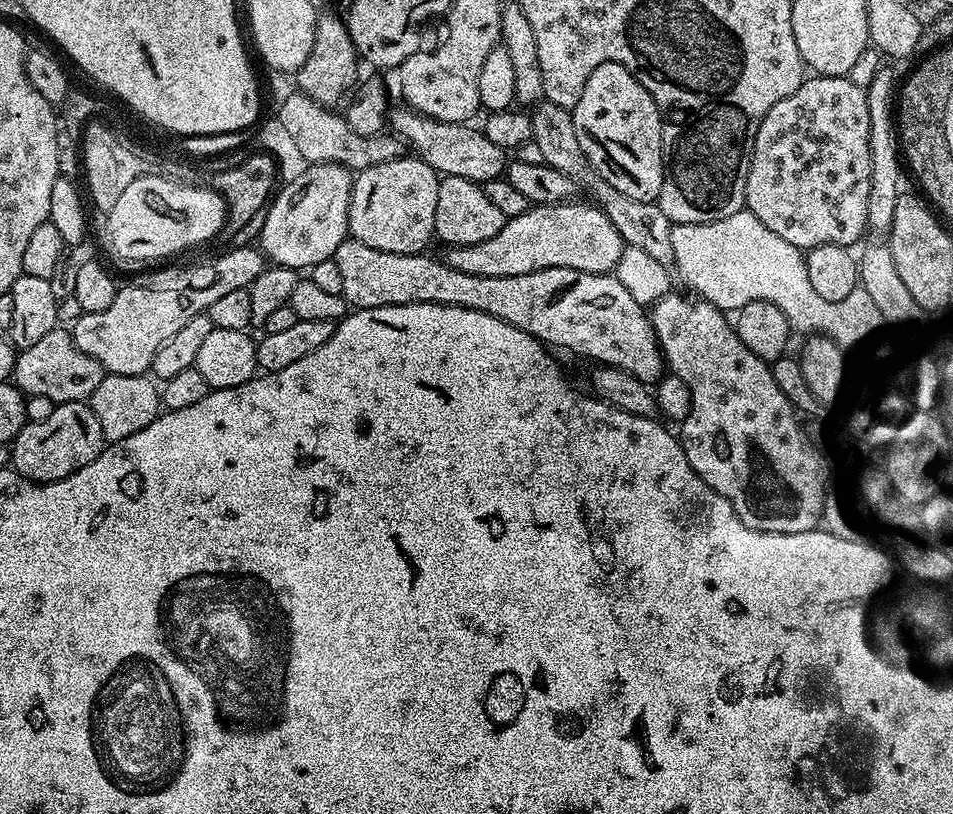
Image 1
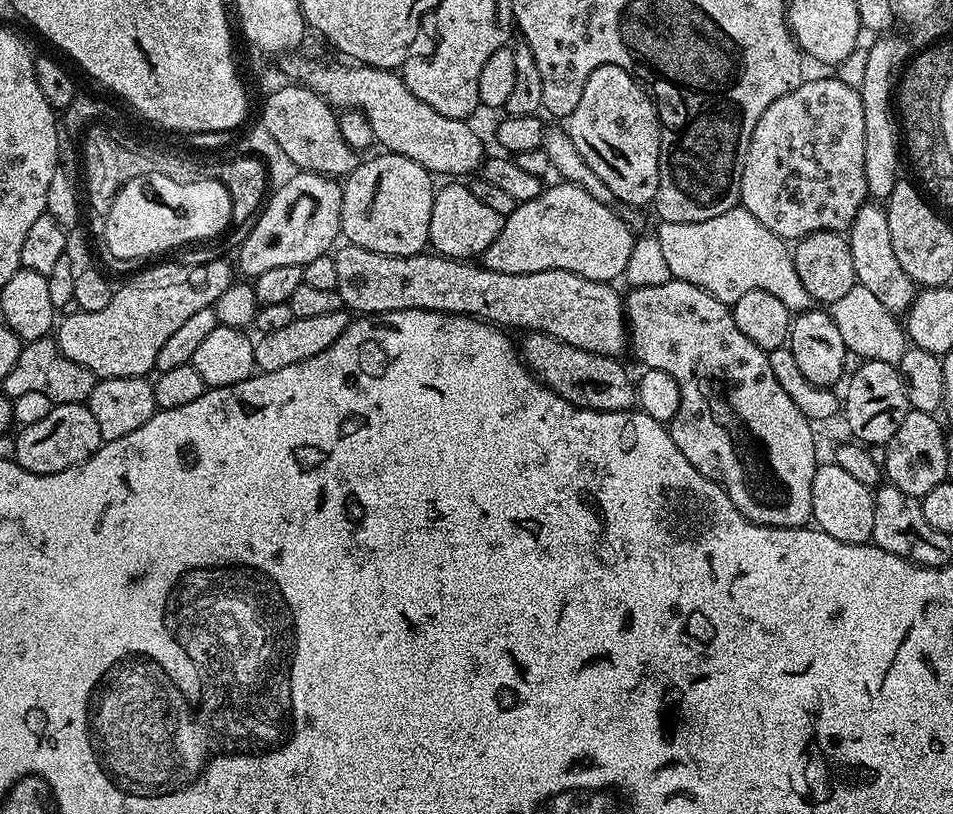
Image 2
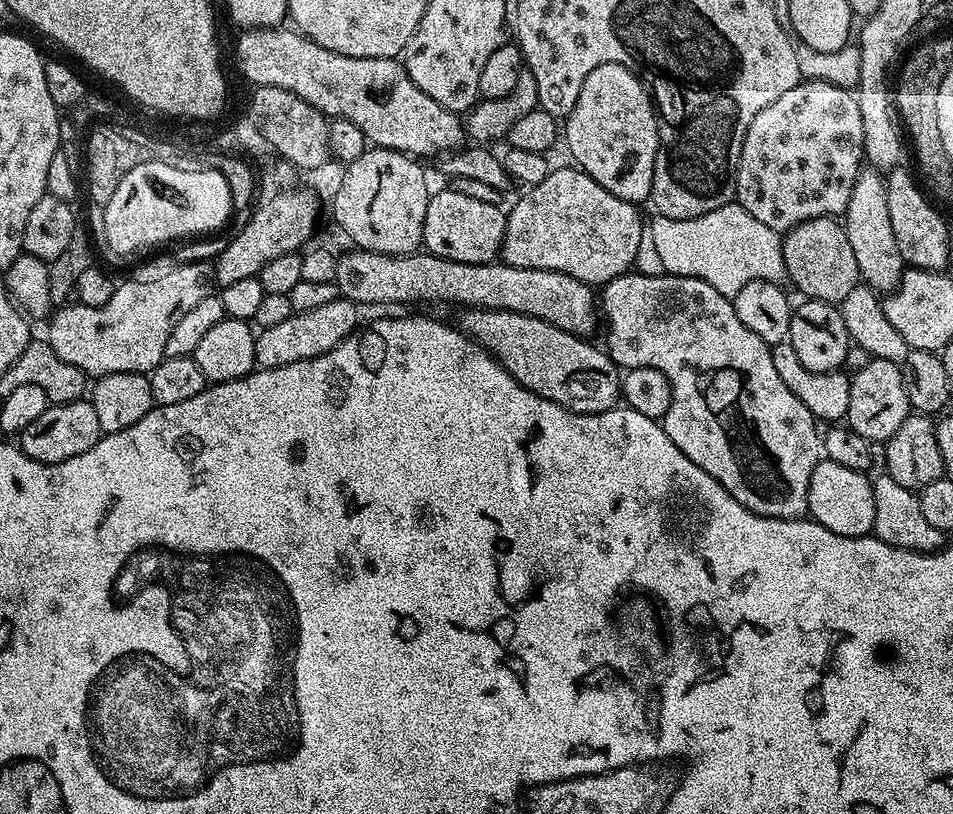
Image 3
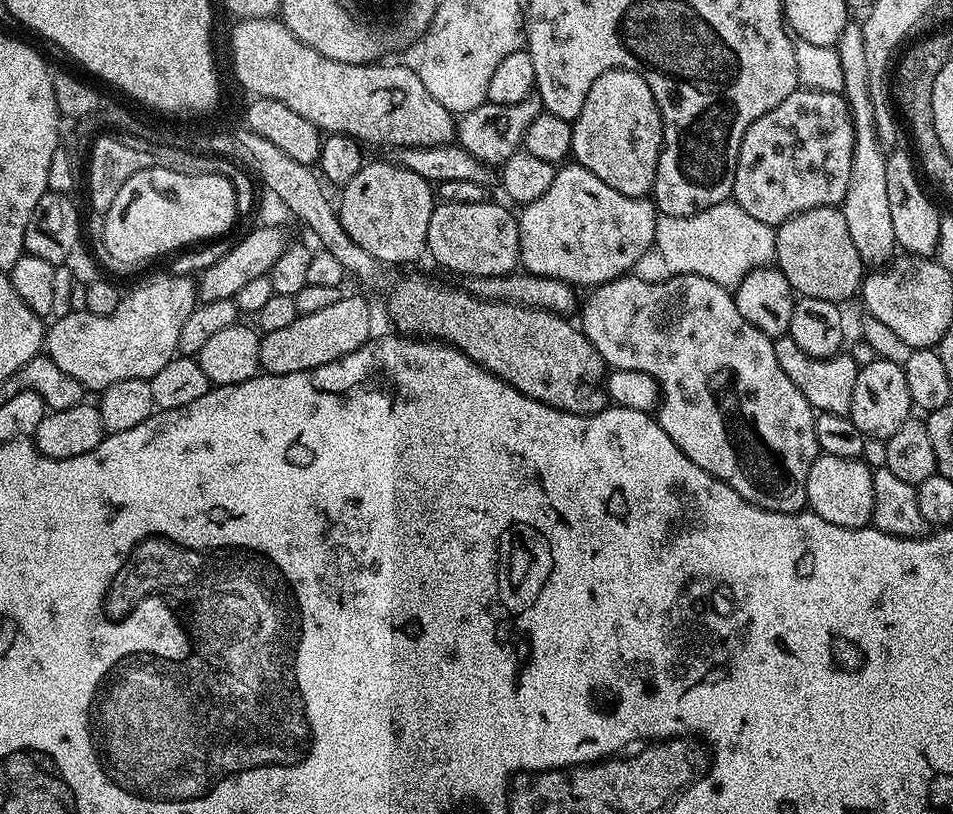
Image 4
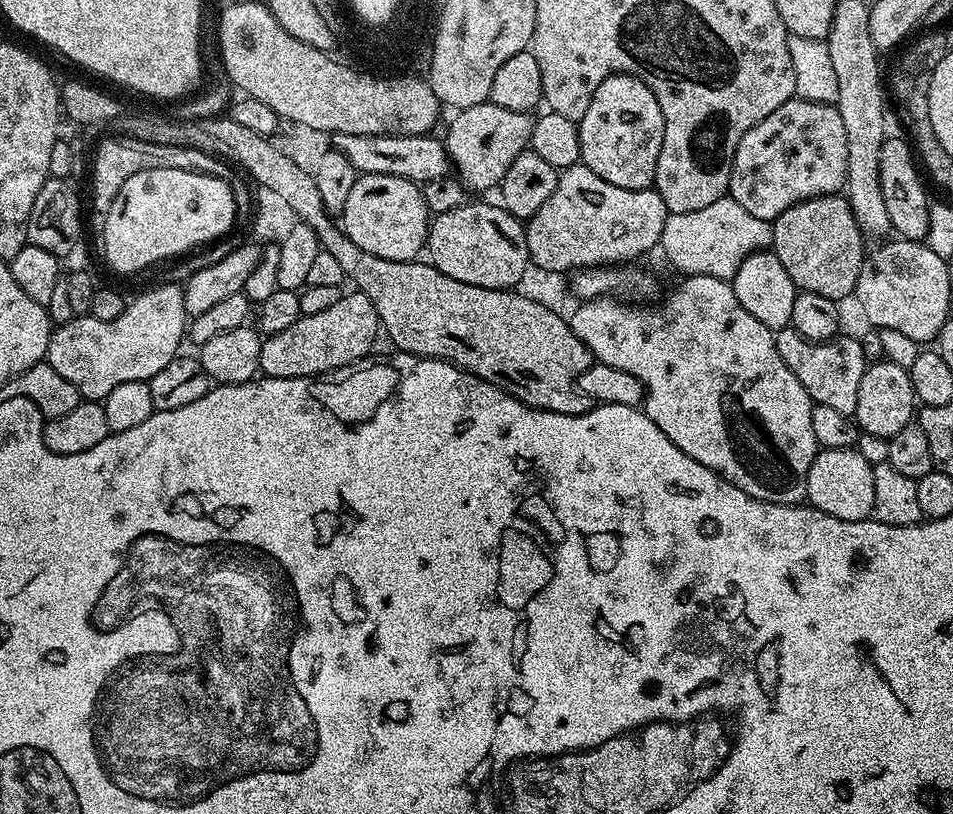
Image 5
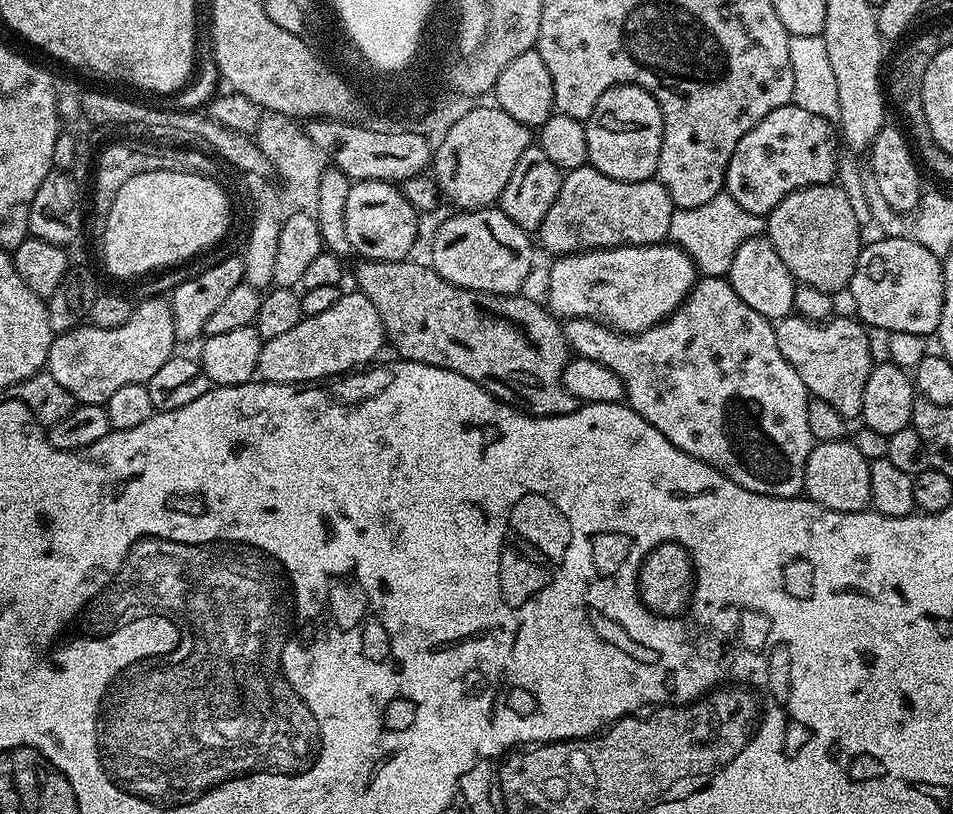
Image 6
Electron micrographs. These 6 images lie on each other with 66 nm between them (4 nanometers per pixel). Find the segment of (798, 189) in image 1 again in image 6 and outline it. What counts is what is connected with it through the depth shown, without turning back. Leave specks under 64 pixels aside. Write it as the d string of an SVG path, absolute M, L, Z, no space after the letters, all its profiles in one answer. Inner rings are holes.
M797 104L778 106L778 110L770 110L758 126L742 134L742 142L734 146L724 179L727 195L732 196L742 210L767 217L786 194L806 186L833 183L842 159L839 148L842 144L833 121L818 118L818 114L810 114L810 110L802 110Z

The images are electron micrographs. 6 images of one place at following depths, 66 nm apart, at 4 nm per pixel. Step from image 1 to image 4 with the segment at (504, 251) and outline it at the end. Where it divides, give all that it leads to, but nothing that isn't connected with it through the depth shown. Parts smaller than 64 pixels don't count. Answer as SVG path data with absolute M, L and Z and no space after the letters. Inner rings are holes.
M575 162L565 163L563 166L557 167L556 173L554 174L554 182L550 182L550 187L547 188L546 194L542 194L542 198L525 204L519 209L516 225L518 226L518 242L520 243L520 264L522 265L523 271L531 272L534 276L555 276L556 279L563 280L565 284L571 284L573 286L579 286L581 284L584 290L591 290L598 284L605 284L611 280L618 279L620 276L631 273L635 269L632 267L648 251L650 253L653 251L656 242L657 215L658 209L651 199L618 194L618 190L614 190L614 186L606 186L606 182L602 182L602 178L598 178L598 174L586 170Z

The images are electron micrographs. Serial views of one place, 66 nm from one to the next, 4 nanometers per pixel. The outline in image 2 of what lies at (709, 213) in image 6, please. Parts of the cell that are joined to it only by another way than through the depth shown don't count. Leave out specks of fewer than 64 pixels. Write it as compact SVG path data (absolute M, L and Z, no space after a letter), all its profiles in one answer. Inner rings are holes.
M731 208L726 214L718 214L718 218L706 218L706 222L670 222L661 223L659 227L654 235L662 246L662 255L666 257L666 266L670 266L673 278L690 282L729 306L736 304L742 294L750 294L750 290L766 290L766 294L774 294L774 298L779 298L793 313L813 307L810 294L806 294L798 279L798 270L794 270L789 245L778 234L766 230L766 226L762 226L762 222L745 208Z

